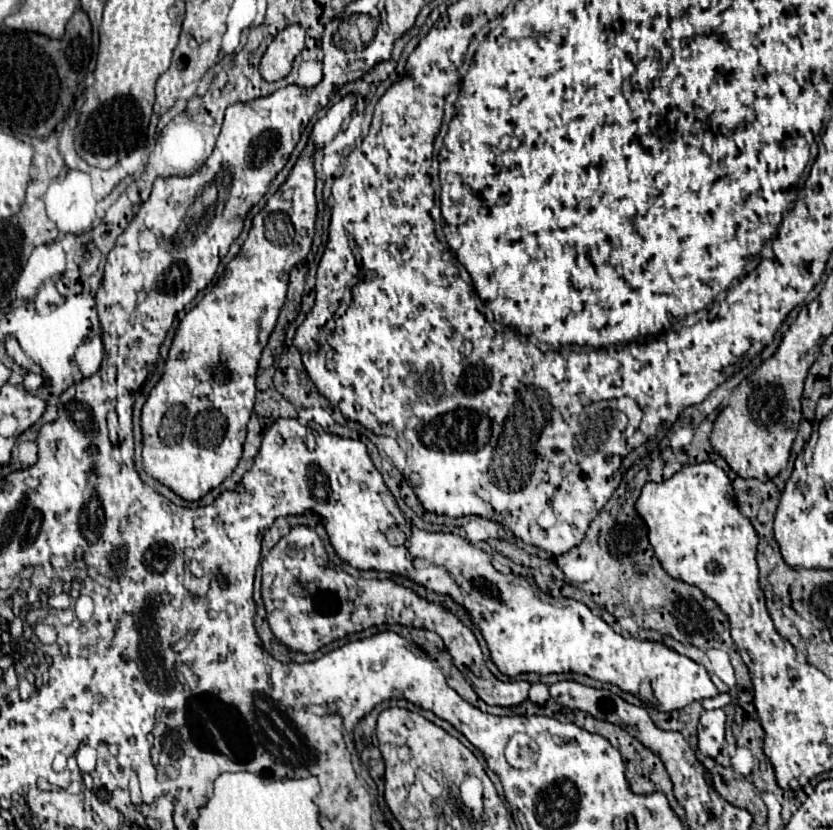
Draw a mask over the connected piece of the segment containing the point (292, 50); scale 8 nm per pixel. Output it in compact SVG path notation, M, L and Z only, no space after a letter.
M298 24L286 26L262 56L260 62L262 78L266 82L276 82L286 78L292 70L294 58L302 50L304 50L304 28Z

